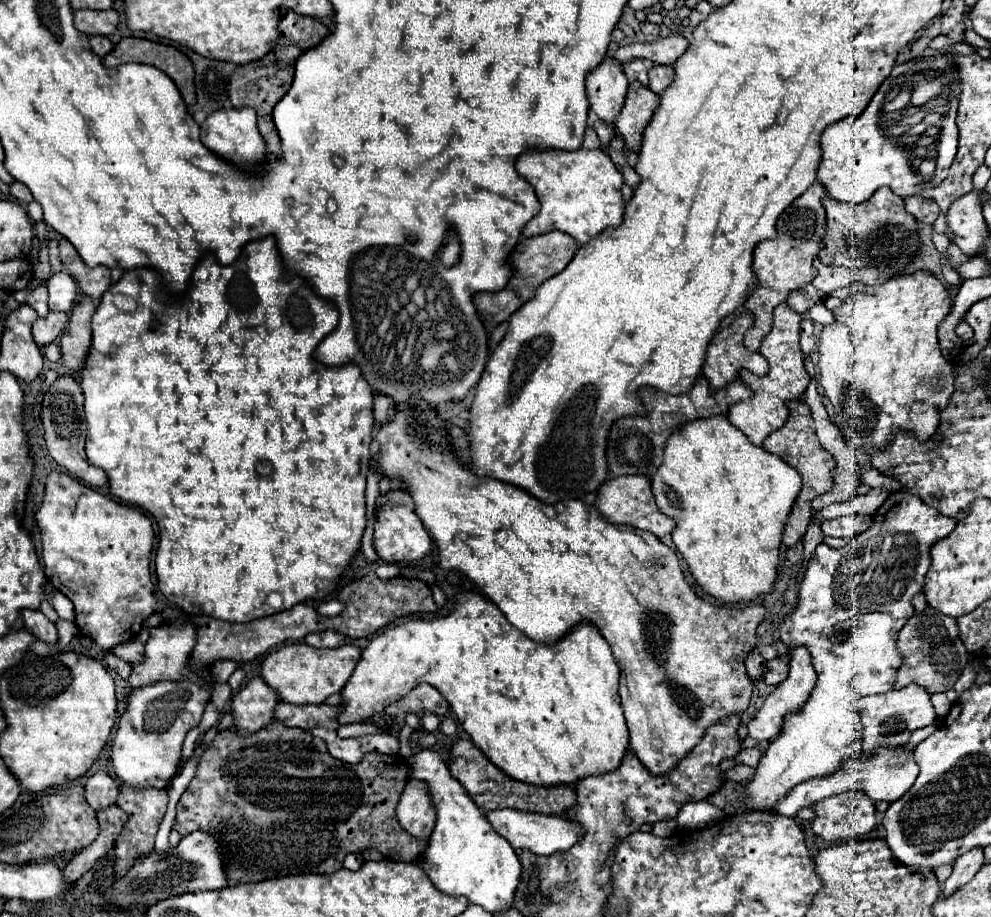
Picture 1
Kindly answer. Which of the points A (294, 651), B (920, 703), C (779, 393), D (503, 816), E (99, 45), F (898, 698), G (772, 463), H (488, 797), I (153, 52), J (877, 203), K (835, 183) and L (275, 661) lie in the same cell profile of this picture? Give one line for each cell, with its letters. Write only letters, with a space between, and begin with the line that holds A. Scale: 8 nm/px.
A L
B F
C
D
E
G
H
I
J
K

